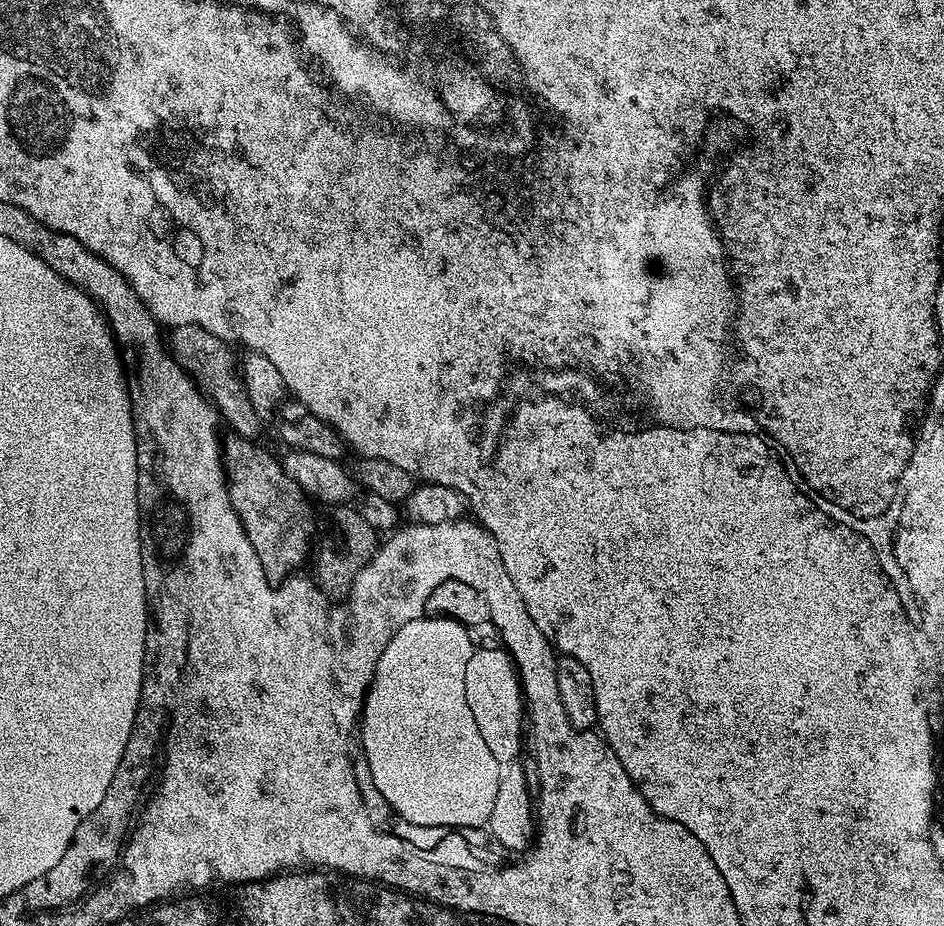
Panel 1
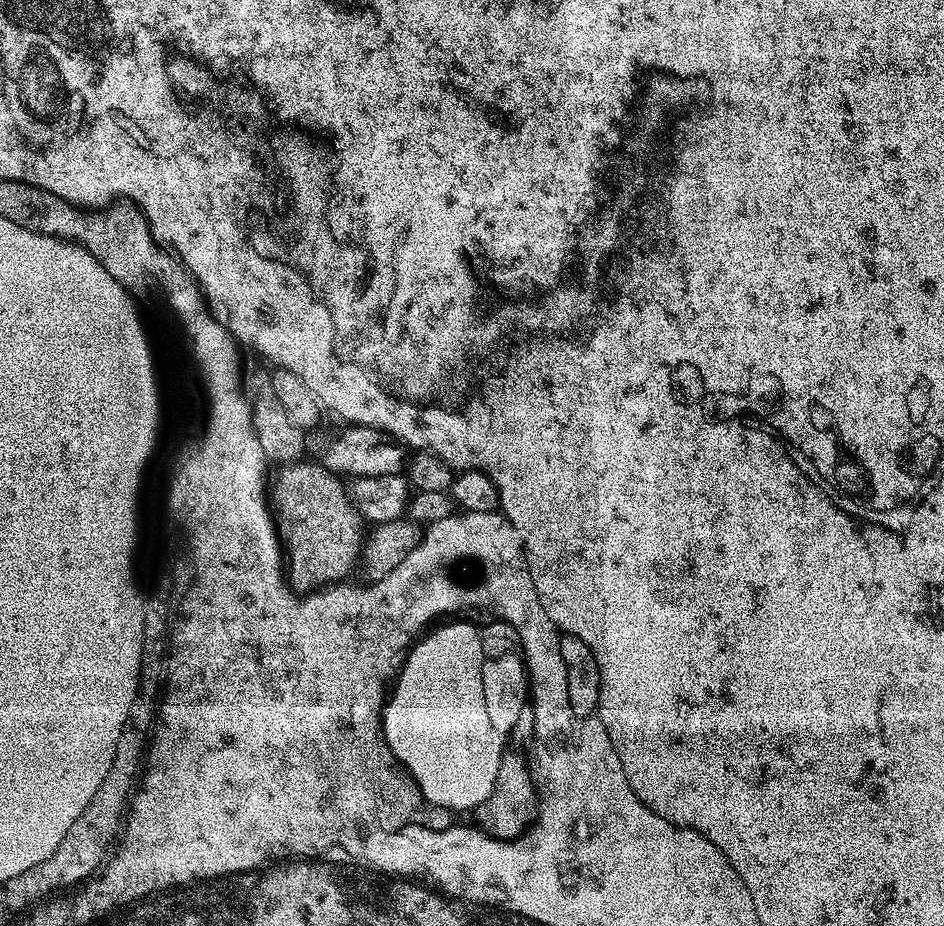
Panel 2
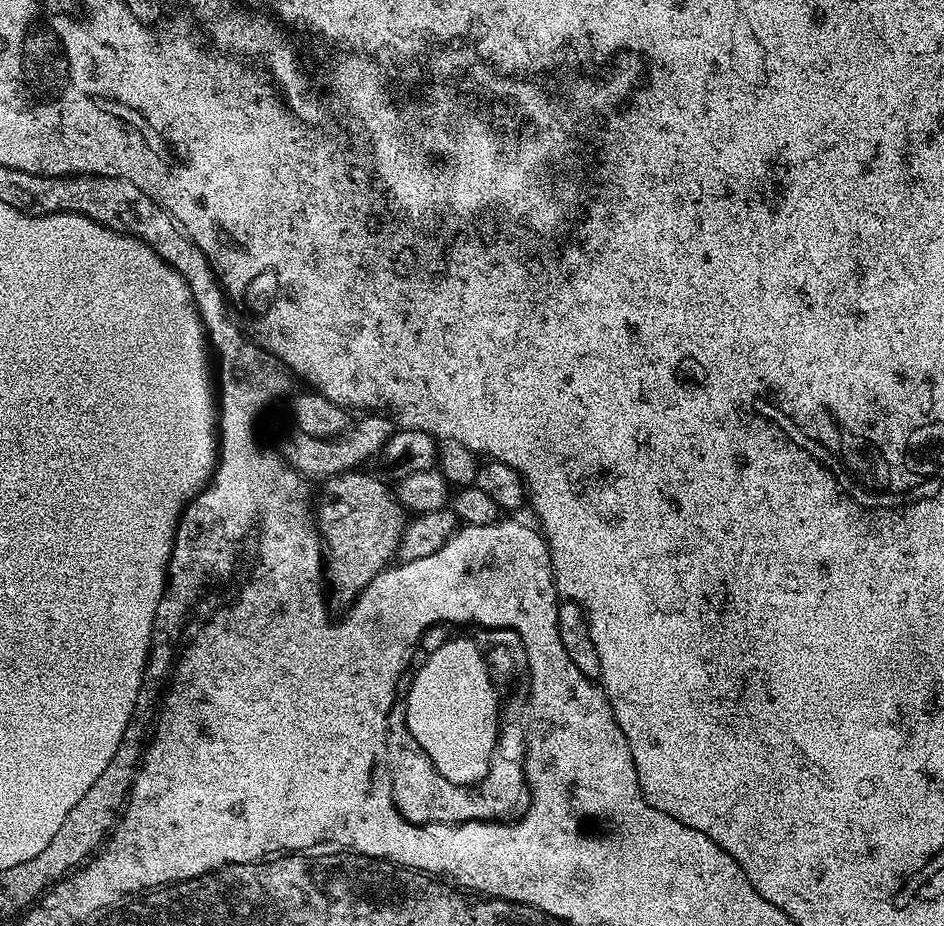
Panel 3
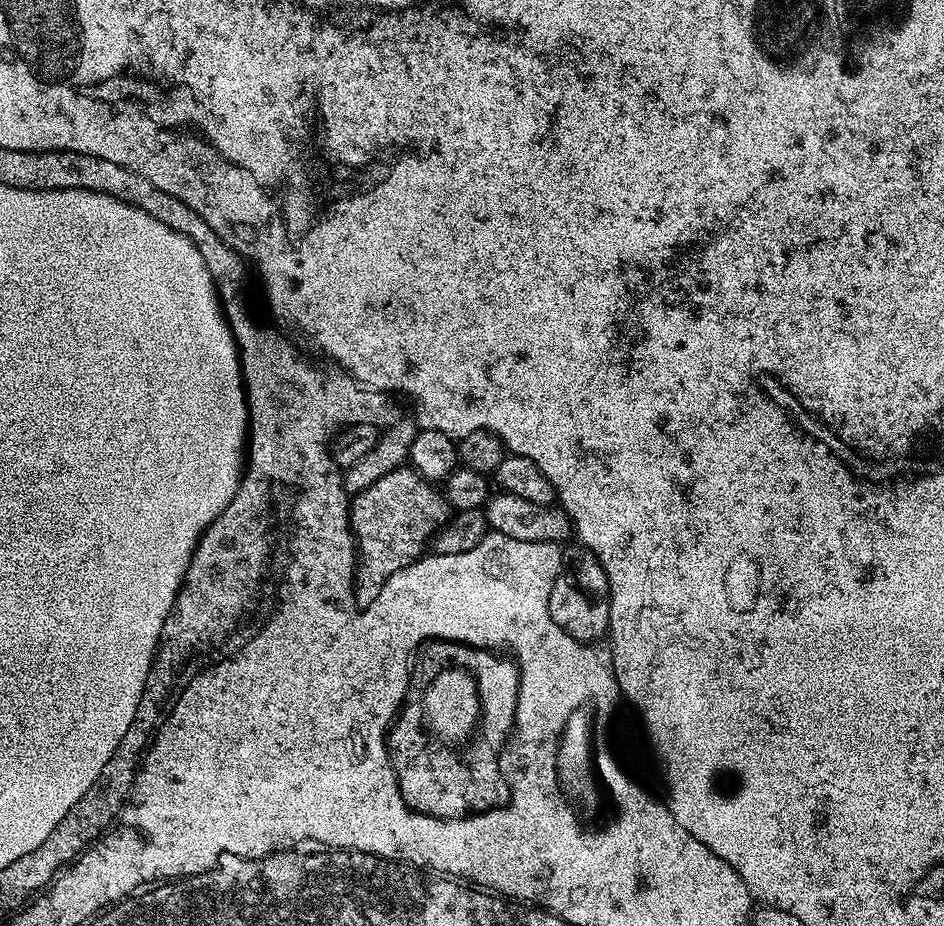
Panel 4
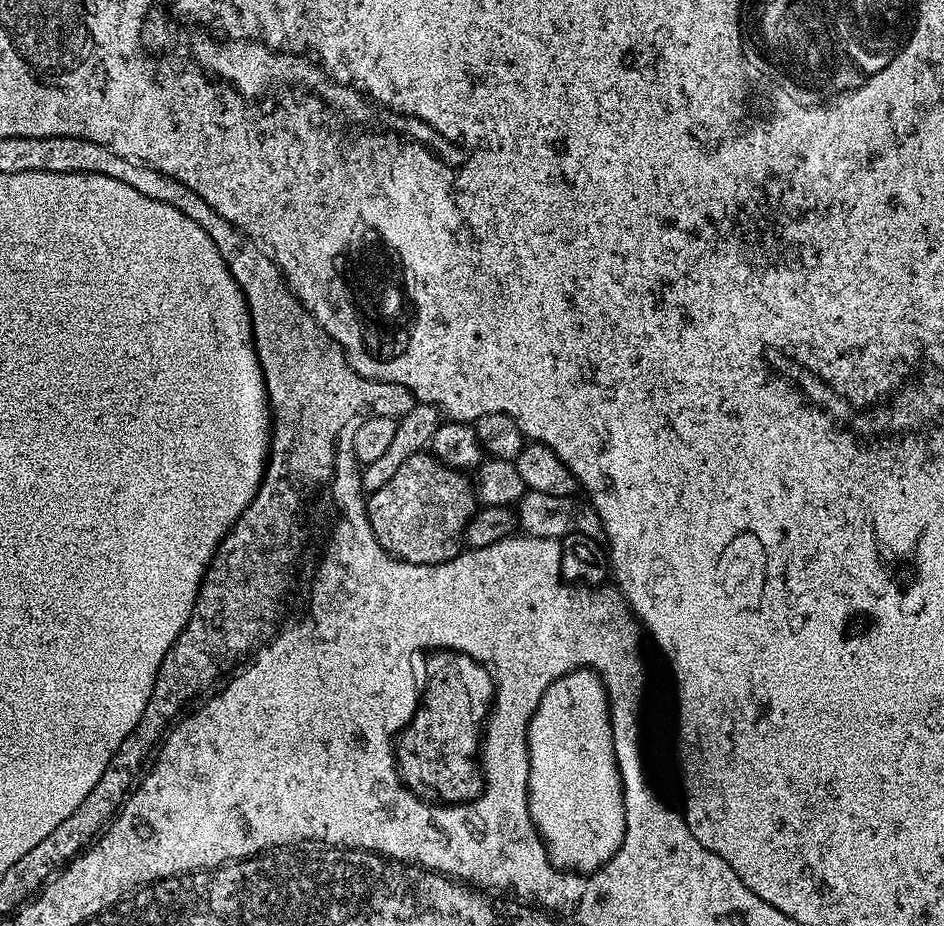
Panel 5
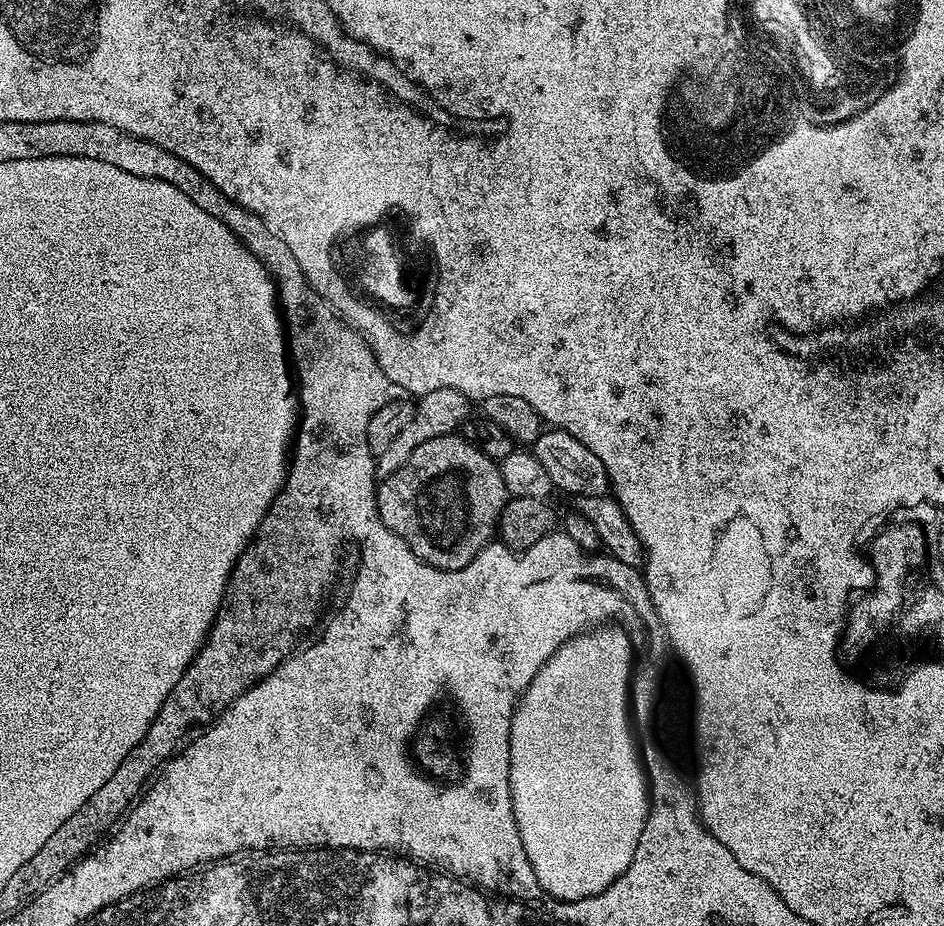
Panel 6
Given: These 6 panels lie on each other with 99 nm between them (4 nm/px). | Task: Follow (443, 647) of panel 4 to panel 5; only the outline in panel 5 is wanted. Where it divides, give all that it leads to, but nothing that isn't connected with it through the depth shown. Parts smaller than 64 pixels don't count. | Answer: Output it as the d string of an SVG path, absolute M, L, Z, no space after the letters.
M440 650L429 656L432 657L428 660L428 681L423 681L420 703L416 705L412 721L400 729L394 741L396 769L413 797L442 804L467 804L484 791L482 737L496 698L496 683L484 665L466 654Z

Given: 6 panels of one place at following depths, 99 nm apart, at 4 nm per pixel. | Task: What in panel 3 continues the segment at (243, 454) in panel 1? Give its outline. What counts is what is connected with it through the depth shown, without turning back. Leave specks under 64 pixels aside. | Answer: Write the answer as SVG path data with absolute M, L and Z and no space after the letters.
M349 470L325 479L320 509L317 507L314 512L318 530L328 536L328 569L331 581L336 583L336 600L348 602L385 570L384 560L397 551L406 523L405 509L394 499L390 488L378 477L360 471L364 470Z

